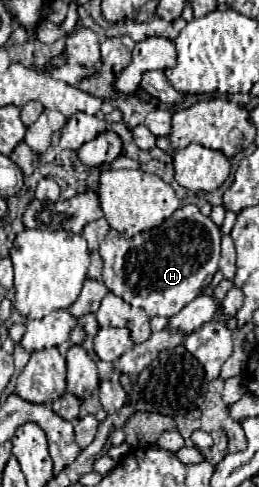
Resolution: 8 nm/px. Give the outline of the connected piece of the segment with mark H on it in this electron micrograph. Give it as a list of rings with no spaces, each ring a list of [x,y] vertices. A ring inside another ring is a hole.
[[[185,204],[175,210],[163,224],[151,228],[151,232],[141,234],[137,238],[123,238],[117,230],[109,230],[105,240],[101,242],[101,258],[103,258],[103,282],[111,292],[121,296],[131,306],[143,308],[149,316],[173,316],[193,298],[197,298],[209,284],[213,274],[219,270],[219,246],[221,246],[221,230],[213,224],[213,220],[195,204]]]

